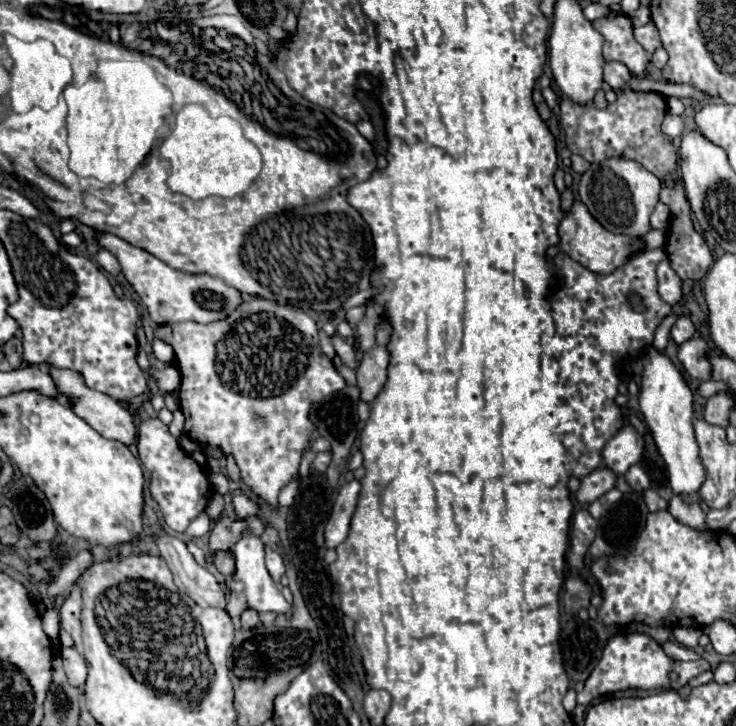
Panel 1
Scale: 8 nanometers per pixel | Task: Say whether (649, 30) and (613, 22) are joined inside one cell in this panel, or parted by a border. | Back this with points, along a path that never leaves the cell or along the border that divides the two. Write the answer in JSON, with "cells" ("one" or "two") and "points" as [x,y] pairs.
{"cells":"two","points":[[635,28],[633,34],[636,41],[648,53],[652,54]]}

